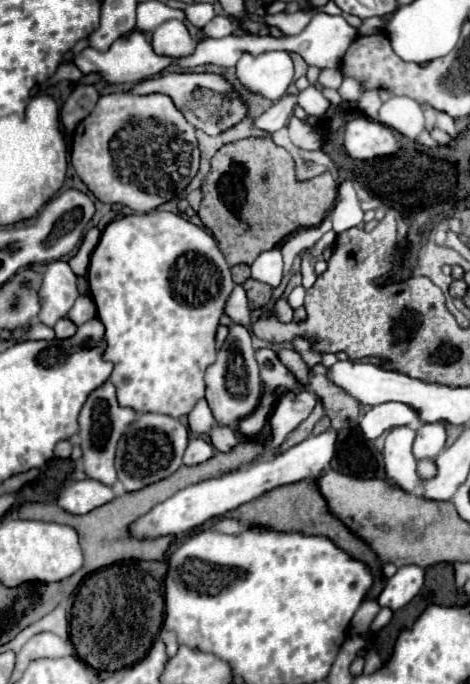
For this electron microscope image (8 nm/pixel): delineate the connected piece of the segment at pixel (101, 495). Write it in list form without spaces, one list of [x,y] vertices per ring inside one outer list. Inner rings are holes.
[[[86,478],[64,486],[64,490],[58,496],[58,504],[70,514],[86,514],[102,504],[112,502],[114,498],[116,498],[116,492],[110,486],[98,480]]]

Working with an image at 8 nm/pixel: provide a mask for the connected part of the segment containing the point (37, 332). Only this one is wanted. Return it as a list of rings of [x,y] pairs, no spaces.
[[[34,322],[32,326],[30,326],[30,330],[26,332],[26,338],[28,340],[54,340],[55,332],[52,328],[46,328],[46,326],[42,326],[40,322]]]

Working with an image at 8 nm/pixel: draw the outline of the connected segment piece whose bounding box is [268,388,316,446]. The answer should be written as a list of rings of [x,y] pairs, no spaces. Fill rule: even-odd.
[[[302,388],[300,392],[288,390],[282,396],[278,396],[270,416],[268,416],[268,426],[272,432],[272,444],[280,446],[286,436],[296,430],[312,412],[316,404],[316,396]]]

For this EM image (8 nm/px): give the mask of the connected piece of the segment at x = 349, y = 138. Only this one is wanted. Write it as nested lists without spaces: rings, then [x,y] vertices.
[[[359,115],[346,124],[344,148],[354,148],[354,160],[372,160],[398,152],[398,142],[392,130],[376,120]]]

